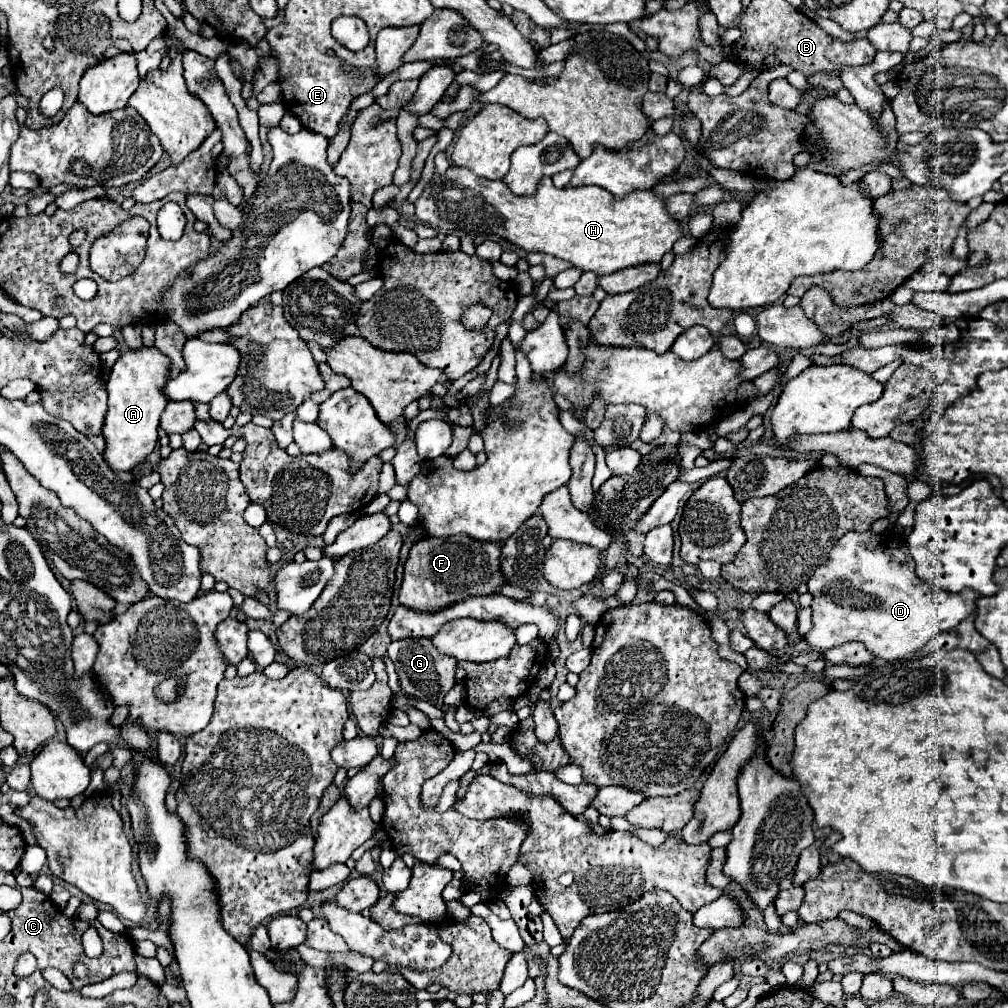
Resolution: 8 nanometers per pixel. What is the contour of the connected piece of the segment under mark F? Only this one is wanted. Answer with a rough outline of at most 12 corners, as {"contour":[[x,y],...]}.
{"contour":[[424,537],[400,603],[430,611],[496,593],[500,545]]}

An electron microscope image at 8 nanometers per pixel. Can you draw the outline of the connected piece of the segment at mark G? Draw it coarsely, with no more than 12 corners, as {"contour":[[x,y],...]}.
{"contour":[[428,637],[392,641],[408,695],[442,703],[454,687],[456,659]]}

